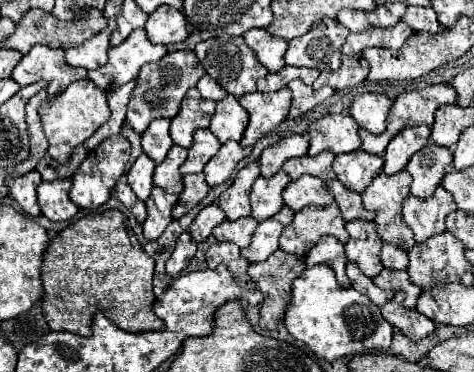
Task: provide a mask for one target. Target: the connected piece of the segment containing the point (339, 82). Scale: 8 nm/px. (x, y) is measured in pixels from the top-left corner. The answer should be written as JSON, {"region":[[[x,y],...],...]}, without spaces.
{"region":[[[361,54],[343,56],[341,68],[335,72],[321,72],[319,78],[313,82],[313,88],[321,86],[331,86],[333,90],[355,88],[367,78],[367,74],[369,74],[369,64]]]}

